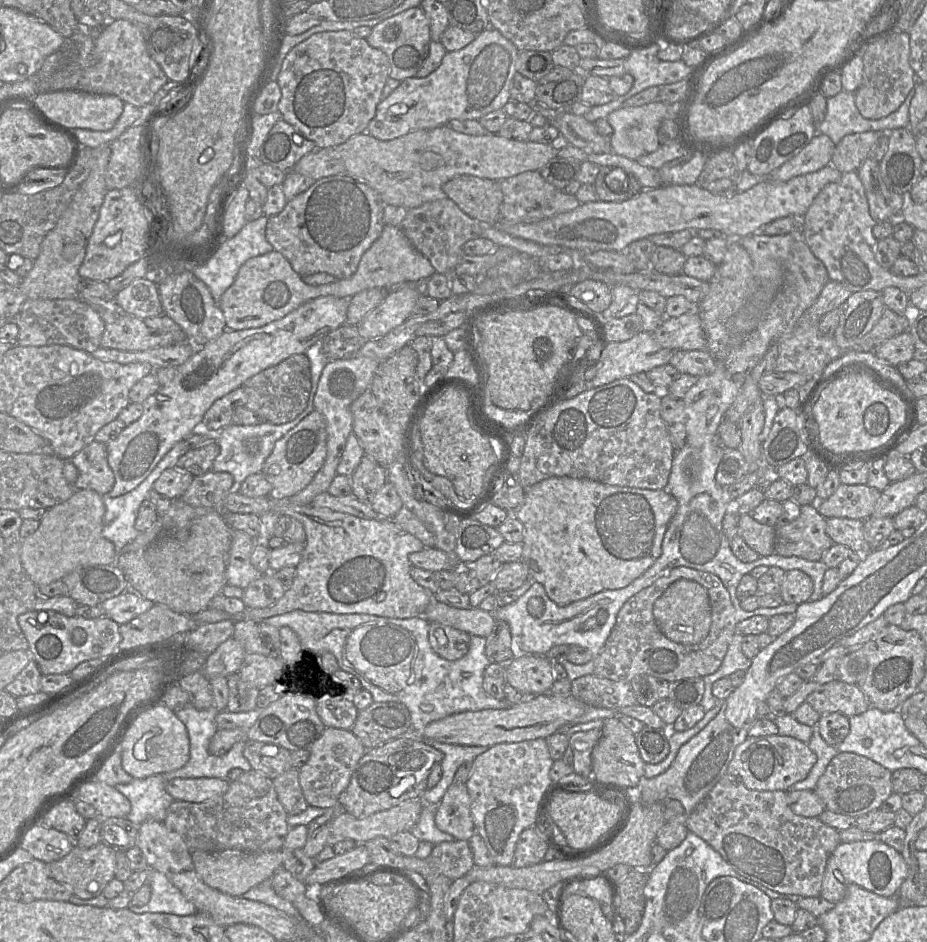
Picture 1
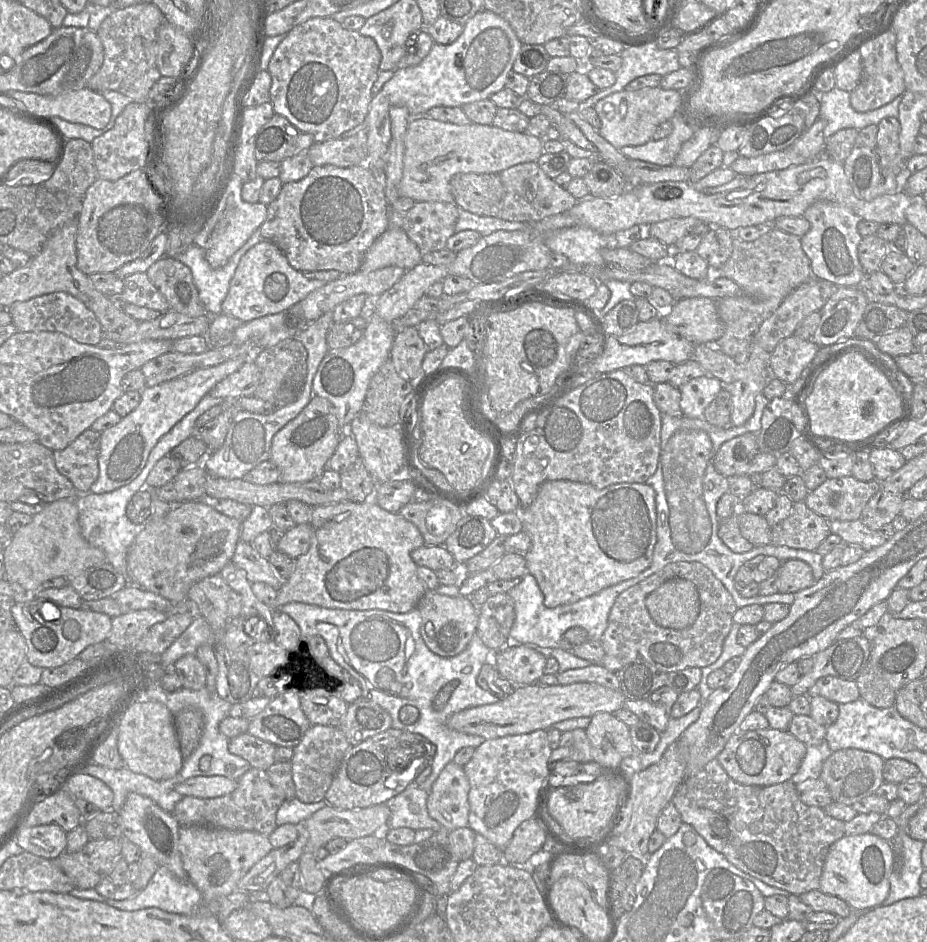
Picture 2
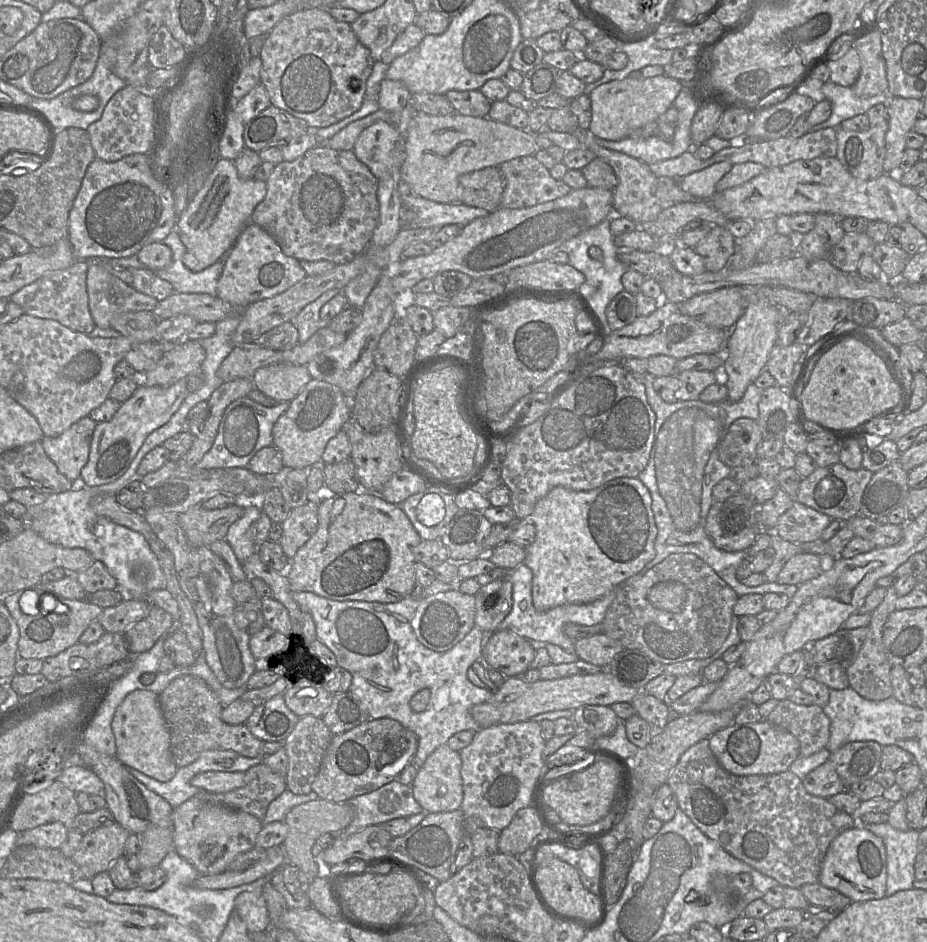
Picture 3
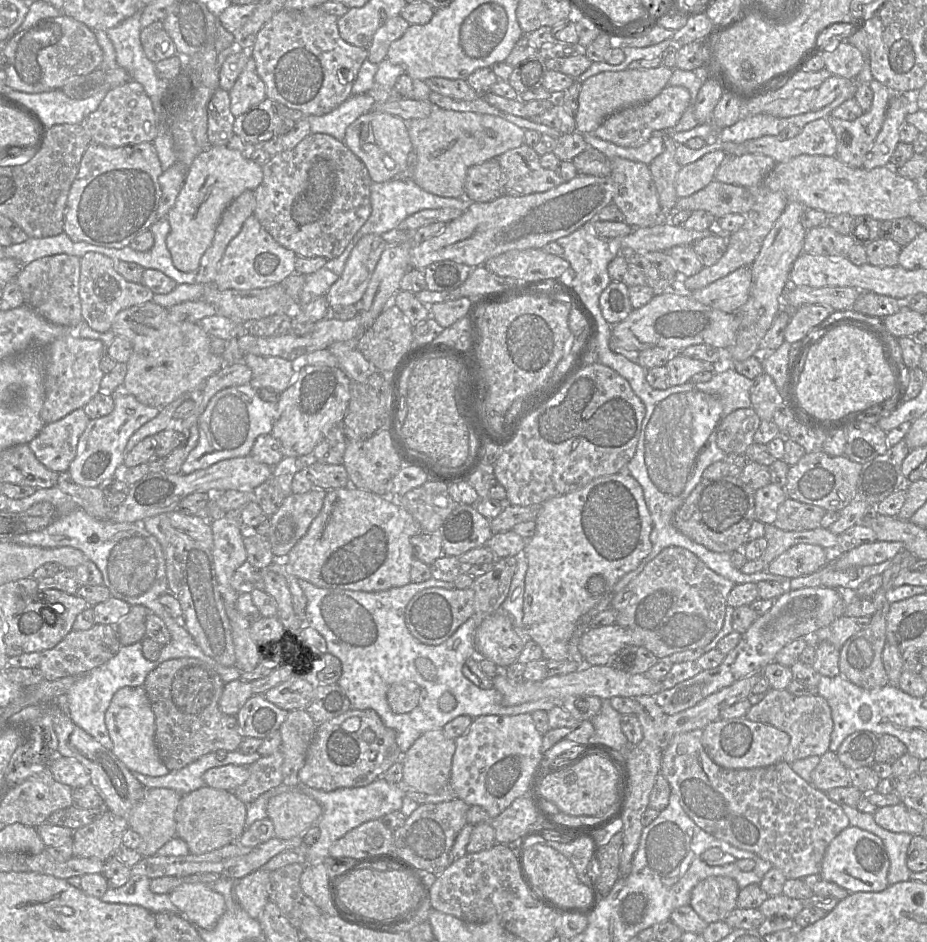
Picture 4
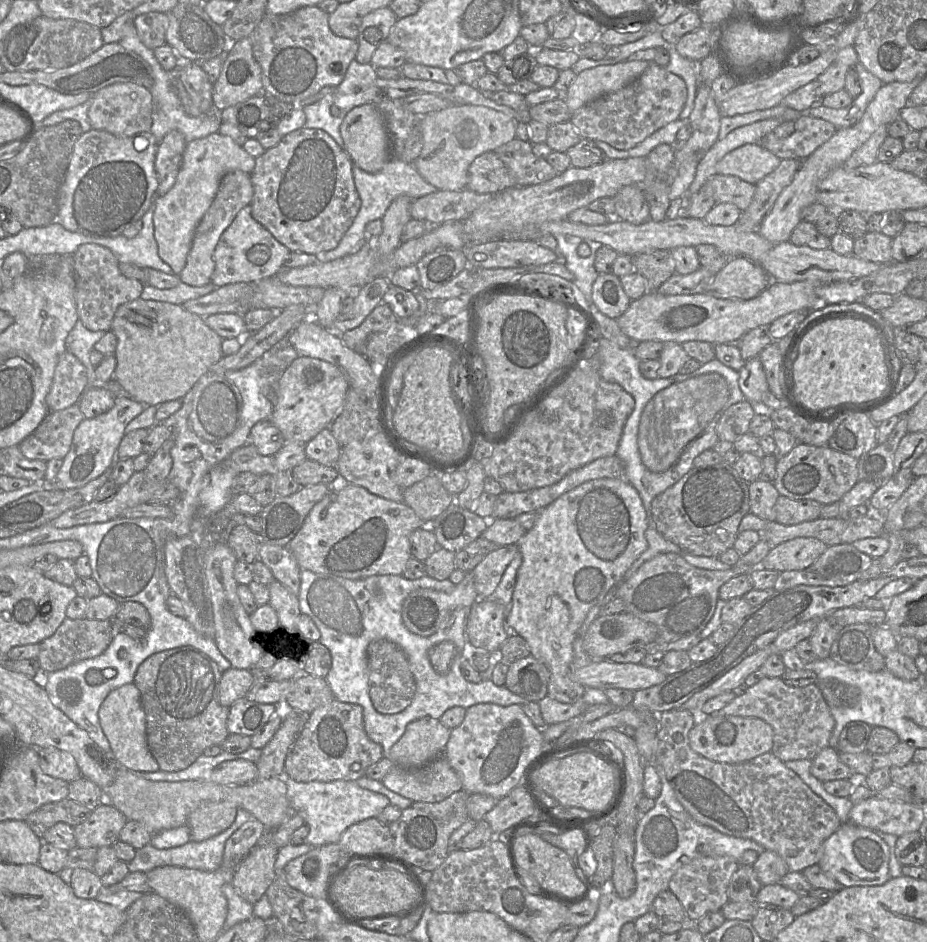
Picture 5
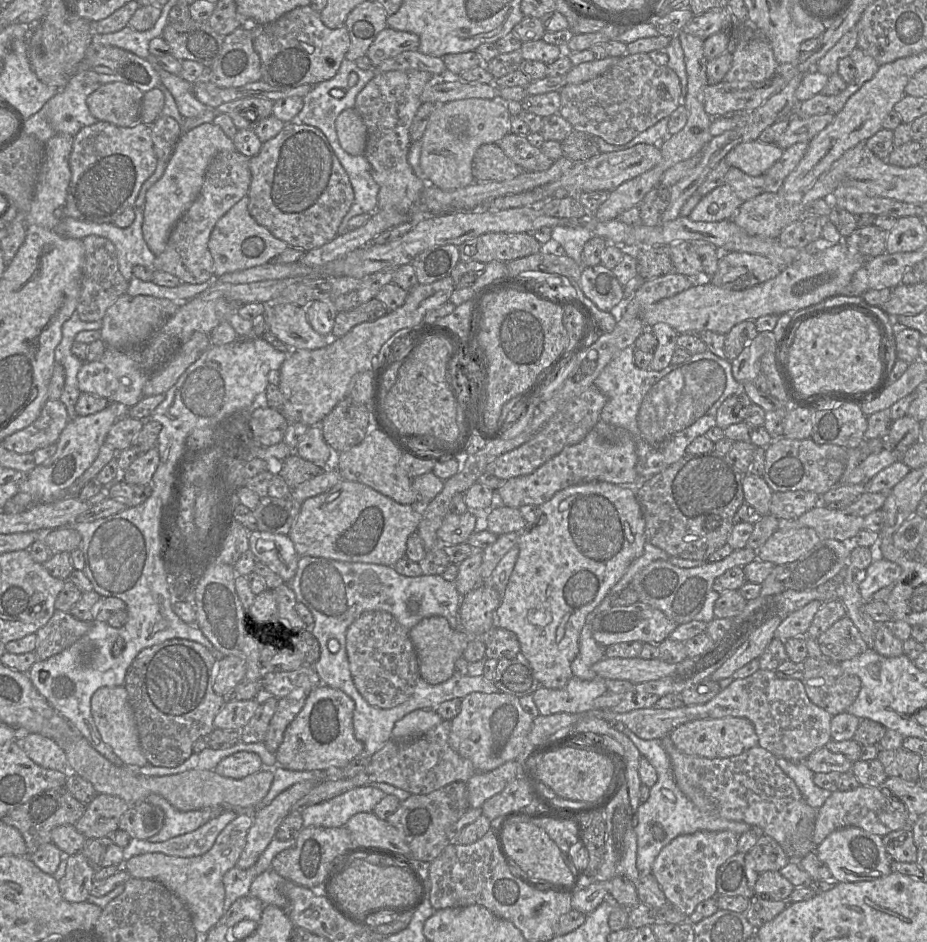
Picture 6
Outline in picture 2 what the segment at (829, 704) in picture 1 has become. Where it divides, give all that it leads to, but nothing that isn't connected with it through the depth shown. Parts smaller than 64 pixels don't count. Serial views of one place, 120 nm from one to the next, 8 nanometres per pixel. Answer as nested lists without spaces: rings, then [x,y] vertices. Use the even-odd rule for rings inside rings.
[[[834,676],[819,678],[808,689],[807,697],[821,696],[837,704],[856,701],[860,698],[855,681],[844,680]]]

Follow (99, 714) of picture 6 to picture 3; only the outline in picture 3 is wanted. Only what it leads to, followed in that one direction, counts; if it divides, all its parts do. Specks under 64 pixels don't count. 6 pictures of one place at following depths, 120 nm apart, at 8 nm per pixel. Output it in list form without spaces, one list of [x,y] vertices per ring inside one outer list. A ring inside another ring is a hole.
[[[149,690],[130,692],[115,711],[112,731],[116,741],[116,758],[126,767],[134,768],[160,782],[167,782],[175,776],[178,768],[171,755],[170,734],[158,694]]]

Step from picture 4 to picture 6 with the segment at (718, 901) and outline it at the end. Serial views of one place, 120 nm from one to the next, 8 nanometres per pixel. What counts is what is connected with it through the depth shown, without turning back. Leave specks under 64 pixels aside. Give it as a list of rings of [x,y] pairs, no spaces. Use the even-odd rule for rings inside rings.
[[[698,831],[680,835],[665,846],[653,863],[652,874],[668,902],[689,917],[699,903],[716,898],[717,870],[728,858],[738,852],[738,836],[730,831]]]

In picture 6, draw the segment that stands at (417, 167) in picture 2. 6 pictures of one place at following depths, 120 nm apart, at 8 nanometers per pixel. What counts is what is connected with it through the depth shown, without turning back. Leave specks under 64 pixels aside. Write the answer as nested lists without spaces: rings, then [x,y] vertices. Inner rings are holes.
[[[469,98],[438,104],[421,140],[420,168],[424,180],[442,190],[465,188],[475,182],[472,160],[483,144],[498,143],[511,133],[511,114],[498,99]]]

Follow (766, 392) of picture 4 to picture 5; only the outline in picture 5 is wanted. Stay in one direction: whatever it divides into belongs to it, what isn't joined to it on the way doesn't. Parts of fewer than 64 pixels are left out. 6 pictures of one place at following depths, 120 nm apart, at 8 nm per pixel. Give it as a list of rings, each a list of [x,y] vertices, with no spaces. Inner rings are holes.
[[[759,356],[746,359],[744,366],[739,370],[739,386],[745,399],[761,406],[762,396],[769,387]]]

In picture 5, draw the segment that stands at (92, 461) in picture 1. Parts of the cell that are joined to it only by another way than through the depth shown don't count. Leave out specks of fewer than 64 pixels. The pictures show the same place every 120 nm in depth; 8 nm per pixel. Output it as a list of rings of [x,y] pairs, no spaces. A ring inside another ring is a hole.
[[[78,404],[49,411],[39,426],[18,445],[28,459],[49,461],[62,459],[70,450],[73,434],[85,419]]]

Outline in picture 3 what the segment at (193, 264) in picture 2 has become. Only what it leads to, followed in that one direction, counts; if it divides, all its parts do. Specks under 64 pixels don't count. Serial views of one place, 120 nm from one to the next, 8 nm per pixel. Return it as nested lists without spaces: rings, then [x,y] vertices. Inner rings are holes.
[[[172,229],[163,243],[171,249],[173,259],[167,268],[154,272],[158,277],[170,282],[176,293],[217,296],[218,282],[224,268],[223,261],[218,261],[200,272],[192,272],[183,263],[185,246],[177,229]]]

